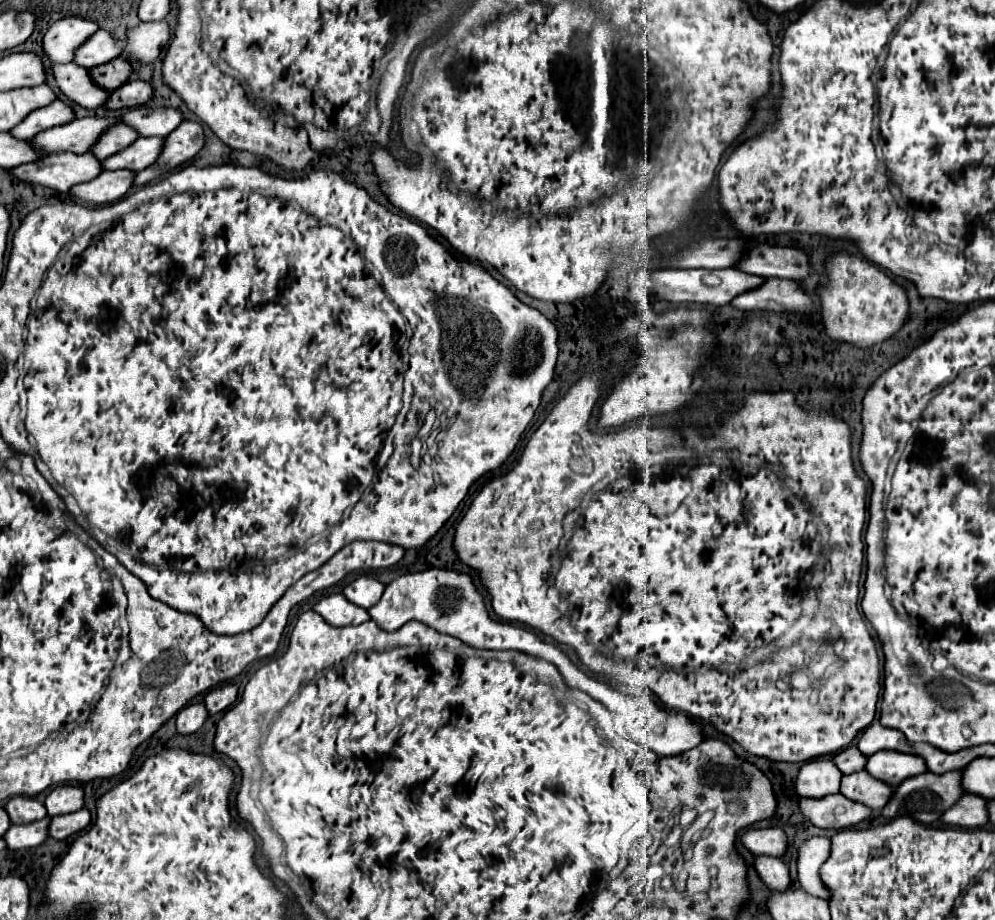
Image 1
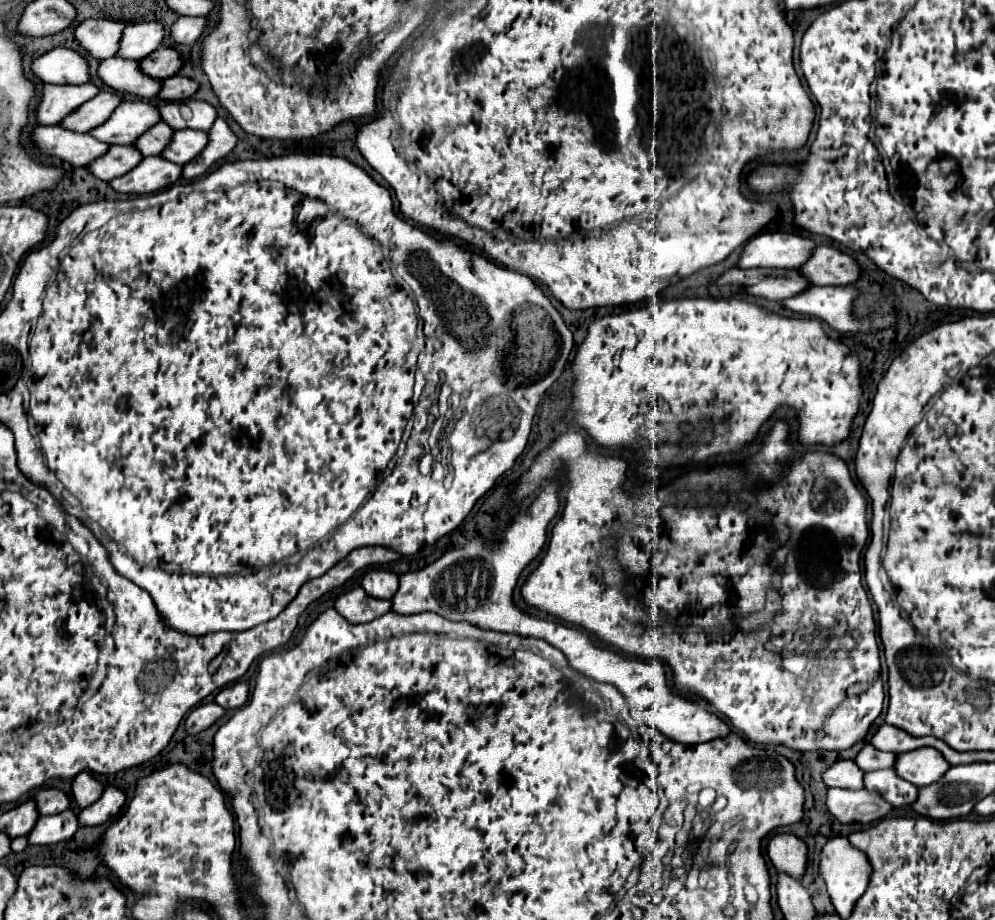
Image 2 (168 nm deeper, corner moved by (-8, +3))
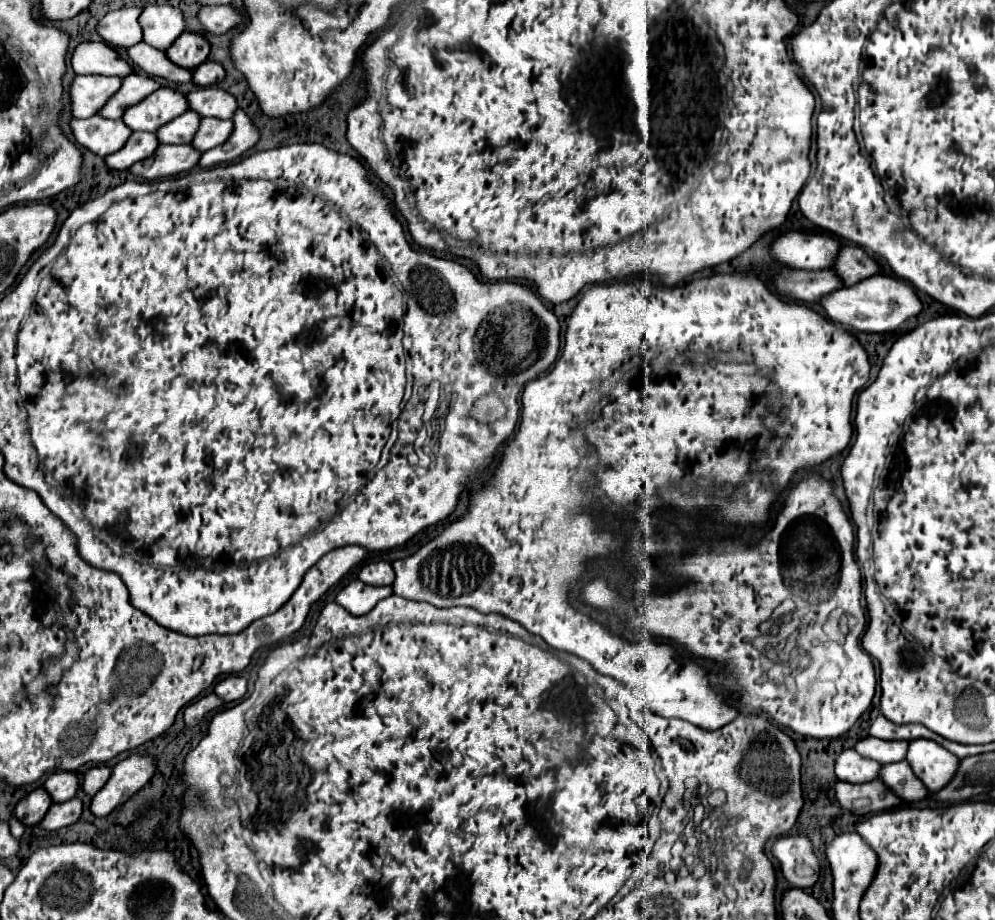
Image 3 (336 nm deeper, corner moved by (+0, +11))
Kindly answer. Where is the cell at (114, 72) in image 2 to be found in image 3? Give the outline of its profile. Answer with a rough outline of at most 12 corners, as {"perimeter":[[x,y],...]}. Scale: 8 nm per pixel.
{"perimeter":[[143,42],[127,48],[139,74],[165,84],[189,82],[165,52]]}

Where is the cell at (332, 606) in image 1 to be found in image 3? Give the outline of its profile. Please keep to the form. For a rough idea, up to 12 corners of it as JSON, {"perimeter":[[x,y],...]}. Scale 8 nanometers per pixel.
{"perimeter":[[349,582],[335,598],[353,616],[363,616],[391,596],[391,586]]}

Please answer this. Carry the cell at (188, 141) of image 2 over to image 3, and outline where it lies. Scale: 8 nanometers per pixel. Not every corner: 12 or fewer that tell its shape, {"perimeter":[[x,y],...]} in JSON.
{"perimeter":[[201,118],[191,146],[211,150],[229,138],[229,120]]}

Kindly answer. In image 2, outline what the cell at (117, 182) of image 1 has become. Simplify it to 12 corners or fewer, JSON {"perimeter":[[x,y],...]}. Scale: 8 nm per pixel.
{"perimeter":[[147,156],[111,180],[123,194],[149,194],[181,180],[181,164]]}

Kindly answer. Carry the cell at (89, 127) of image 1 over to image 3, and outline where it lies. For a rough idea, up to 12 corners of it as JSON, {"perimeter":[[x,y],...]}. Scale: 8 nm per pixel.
{"perimeter":[[159,88],[123,112],[133,132],[157,126],[187,110],[185,96]]}

